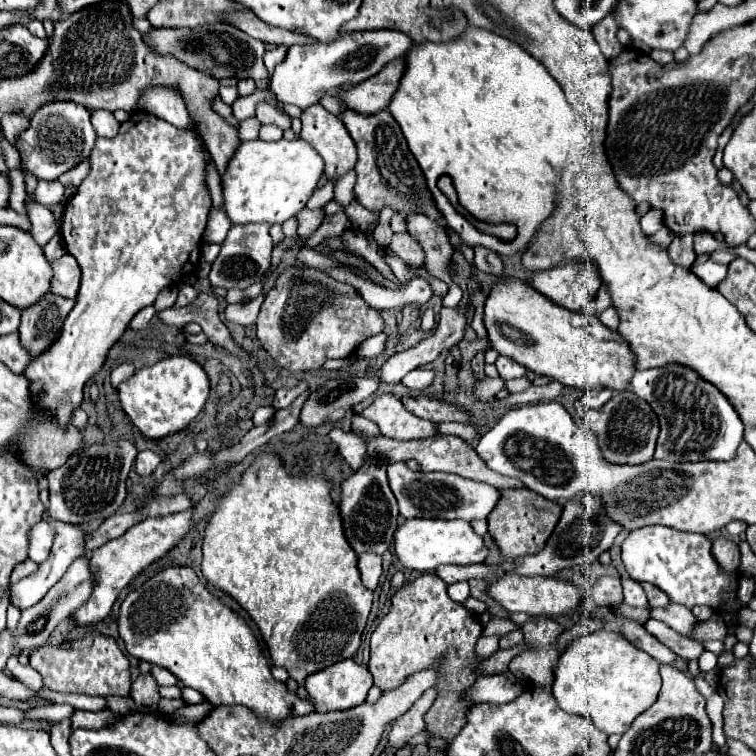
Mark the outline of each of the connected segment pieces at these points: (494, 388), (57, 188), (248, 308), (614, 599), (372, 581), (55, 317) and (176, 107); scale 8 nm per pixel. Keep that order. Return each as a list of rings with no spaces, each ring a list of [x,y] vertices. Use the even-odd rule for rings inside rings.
[[[484,377],[480,381],[476,381],[474,385],[474,395],[478,395],[476,401],[490,401],[498,391],[504,389],[504,381],[502,379],[490,379]]]
[[[38,181],[34,189],[34,201],[48,209],[64,205],[64,187],[58,181]]]
[[[260,293],[256,299],[250,299],[248,303],[236,303],[236,305],[228,305],[224,315],[228,321],[232,323],[238,323],[238,325],[254,325],[256,323],[256,317],[258,317],[258,311],[260,311],[260,305],[264,301],[264,293]]]
[[[600,577],[592,587],[592,601],[596,605],[618,605],[622,603],[622,583],[620,577]]]
[[[362,553],[358,557],[358,567],[362,573],[362,581],[368,589],[376,589],[380,575],[382,575],[382,559],[378,555],[370,555],[370,553]]]
[[[48,293],[40,303],[22,311],[18,333],[22,339],[22,347],[30,351],[30,359],[42,355],[60,337],[64,319],[74,305],[74,299],[64,299]]]
[[[150,87],[150,91],[144,91],[138,107],[142,111],[148,111],[180,129],[192,129],[190,127],[190,117],[186,111],[186,105],[182,97],[168,87]]]

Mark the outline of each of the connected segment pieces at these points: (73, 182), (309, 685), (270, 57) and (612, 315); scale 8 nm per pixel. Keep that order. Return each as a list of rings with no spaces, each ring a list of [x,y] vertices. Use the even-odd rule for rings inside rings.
[[[82,161],[78,167],[66,171],[66,175],[62,175],[58,181],[60,181],[64,187],[74,187],[74,189],[76,189],[76,187],[82,183],[82,179],[88,175],[88,171],[90,171],[88,161]]]
[[[346,659],[308,675],[304,687],[308,691],[308,697],[318,705],[320,711],[344,711],[366,701],[368,689],[372,687],[372,675],[366,667],[356,665],[354,659]]]
[[[282,45],[276,47],[276,49],[272,49],[272,51],[266,51],[266,55],[264,55],[264,63],[266,63],[266,68],[270,73],[272,73],[274,67],[286,57],[286,51],[288,51],[288,49],[282,47]]]
[[[608,307],[604,313],[598,315],[598,319],[608,327],[608,329],[618,329],[618,313],[614,307]]]

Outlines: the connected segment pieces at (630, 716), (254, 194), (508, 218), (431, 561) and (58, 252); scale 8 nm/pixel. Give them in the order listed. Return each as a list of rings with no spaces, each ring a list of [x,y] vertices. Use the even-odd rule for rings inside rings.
[[[594,631],[576,639],[558,659],[552,693],[566,713],[586,715],[606,735],[622,735],[644,713],[660,691],[660,663],[634,647],[622,633]]]
[[[304,139],[272,141],[242,141],[230,157],[224,175],[220,177],[224,211],[232,225],[248,223],[284,223],[296,215],[310,199],[324,171],[322,157]]]
[[[470,25],[462,37],[458,37],[458,39],[454,39],[454,41],[450,41],[450,43],[440,43],[440,45],[438,45],[438,43],[428,43],[428,41],[424,41],[424,43],[420,43],[420,45],[414,45],[414,47],[408,51],[406,57],[408,57],[408,59],[406,59],[406,73],[404,73],[404,77],[402,77],[402,81],[400,81],[400,87],[398,87],[392,103],[388,105],[388,111],[390,111],[392,117],[398,121],[400,129],[402,129],[402,133],[404,133],[404,139],[406,139],[406,143],[408,143],[410,153],[416,157],[418,165],[422,167],[422,173],[426,175],[426,187],[430,187],[430,193],[434,195],[434,203],[438,203],[438,211],[442,211],[442,215],[446,215],[446,223],[448,223],[448,225],[456,227],[458,233],[462,233],[462,223],[466,223],[466,221],[462,221],[464,217],[462,217],[460,213],[450,213],[450,211],[454,211],[454,209],[448,209],[448,211],[446,211],[446,207],[450,207],[450,203],[448,203],[448,199],[442,195],[442,191],[436,187],[438,177],[440,177],[440,175],[448,175],[448,177],[452,179],[452,185],[454,185],[456,193],[458,193],[460,205],[462,205],[472,217],[476,217],[476,219],[480,219],[480,221],[486,221],[486,223],[512,223],[512,225],[518,227],[518,235],[516,235],[516,239],[510,241],[510,243],[504,243],[504,241],[482,241],[482,243],[466,243],[466,247],[486,247],[486,249],[492,249],[492,251],[496,251],[496,253],[500,253],[500,255],[504,255],[504,257],[510,257],[510,255],[514,255],[514,253],[518,253],[518,251],[524,251],[524,249],[530,245],[530,241],[534,239],[534,235],[536,235],[536,231],[540,229],[540,225],[542,225],[542,223],[554,213],[554,209],[556,209],[558,193],[560,193],[560,191],[558,191],[558,185],[560,185],[560,175],[564,173],[564,169],[574,169],[574,177],[580,172],[588,173],[590,169],[592,169],[592,171],[596,169],[594,163],[588,163],[588,123],[591,123],[591,121],[584,121],[582,117],[576,117],[576,115],[574,115],[574,109],[570,107],[570,103],[566,103],[564,91],[562,91],[560,85],[556,83],[556,79],[552,79],[550,73],[542,67],[542,63],[538,63],[532,55],[528,55],[518,43],[508,41],[506,37],[500,37],[500,35],[490,33],[490,31],[486,31],[486,29],[478,29],[478,27],[472,27],[472,25]]]
[[[408,519],[402,527],[398,527],[394,535],[394,551],[408,569],[420,573],[432,573],[438,565],[452,563],[452,565],[472,565],[484,563],[488,557],[488,547],[484,539],[476,535],[470,523],[462,519],[454,521],[440,521],[440,519]]]
[[[60,235],[52,237],[52,239],[44,245],[44,255],[46,255],[46,259],[48,259],[48,261],[54,261],[54,259],[62,257],[64,253],[66,253],[66,247],[64,247],[64,243],[62,243]]]

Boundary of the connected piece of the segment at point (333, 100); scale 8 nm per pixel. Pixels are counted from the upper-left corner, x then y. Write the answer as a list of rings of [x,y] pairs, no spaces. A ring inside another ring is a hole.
[[[324,97],[320,103],[334,115],[340,115],[340,111],[344,109],[344,101],[340,97]]]

